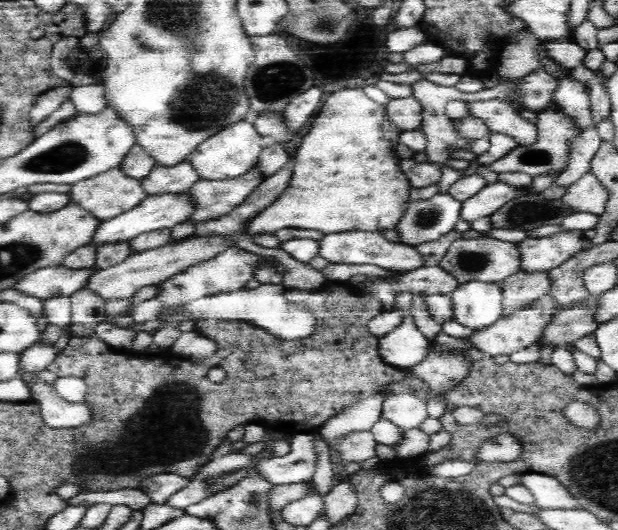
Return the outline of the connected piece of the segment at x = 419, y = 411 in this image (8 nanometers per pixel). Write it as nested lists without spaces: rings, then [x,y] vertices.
[[[410,389],[390,394],[384,403],[382,416],[406,430],[418,428],[420,421],[429,417],[426,394]]]

